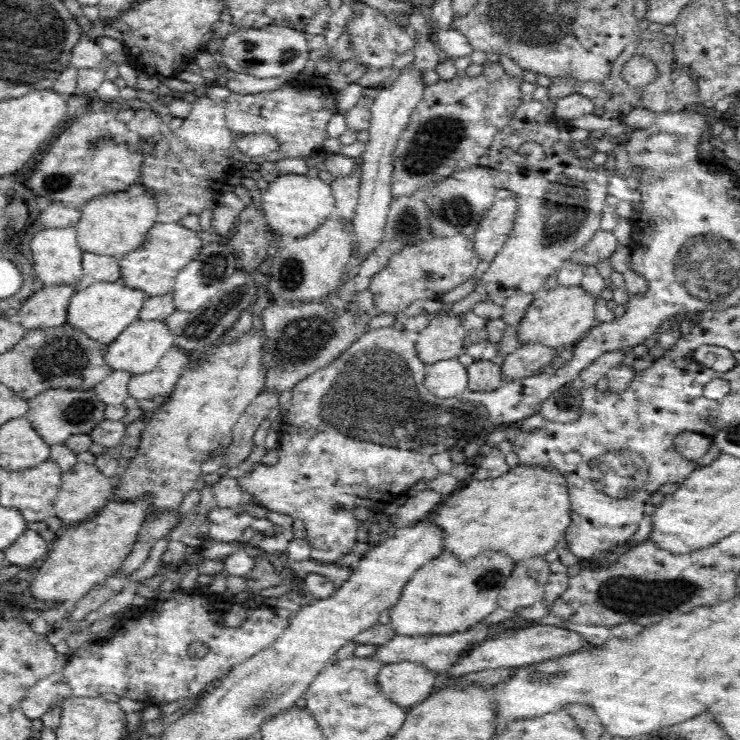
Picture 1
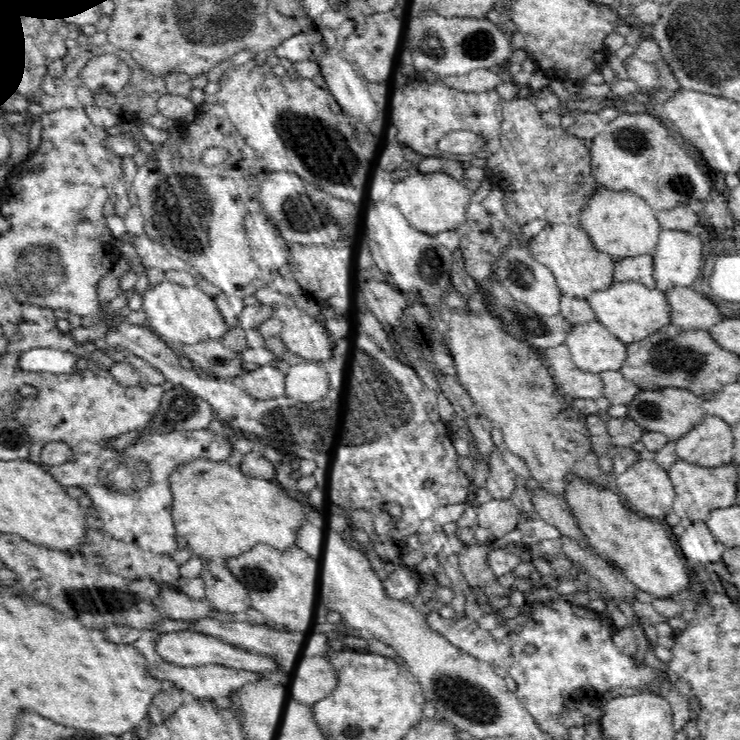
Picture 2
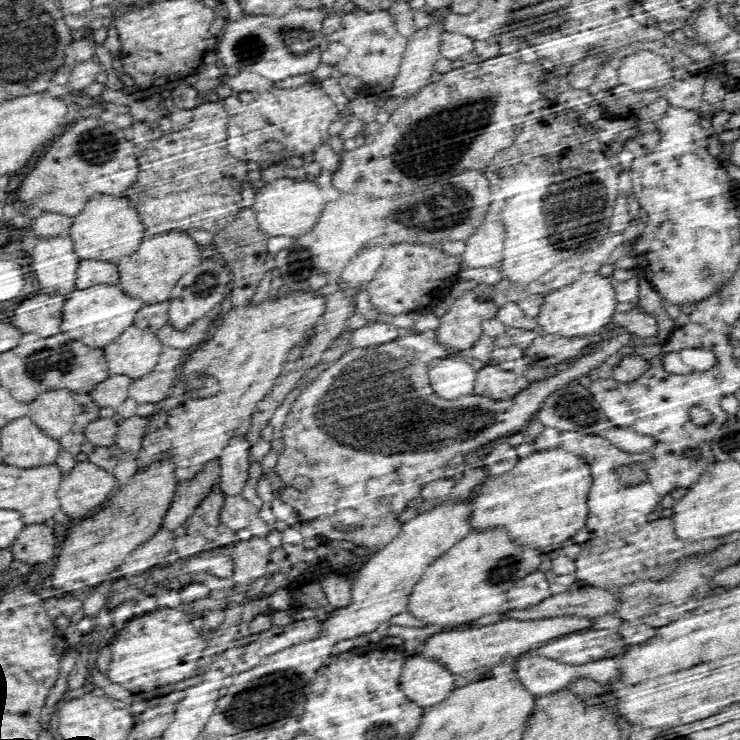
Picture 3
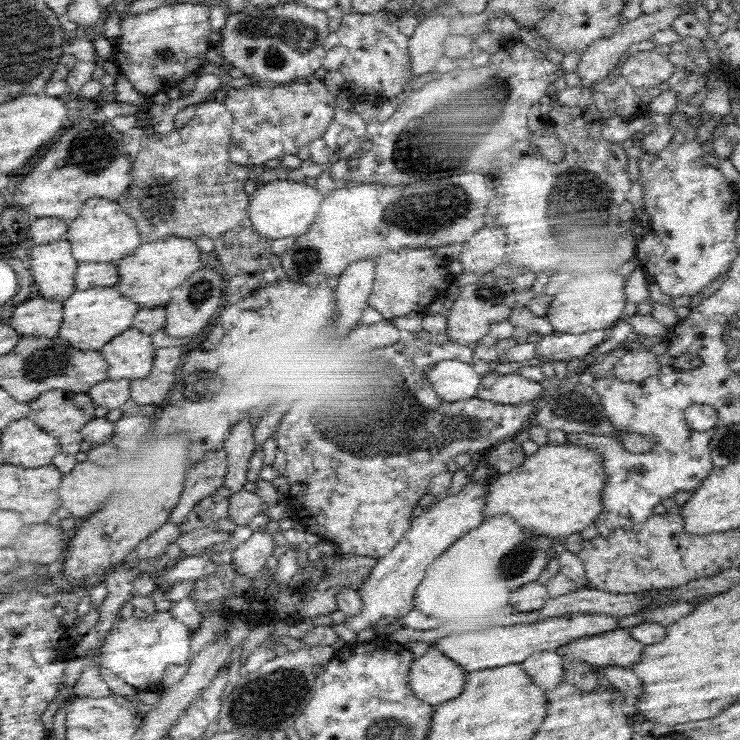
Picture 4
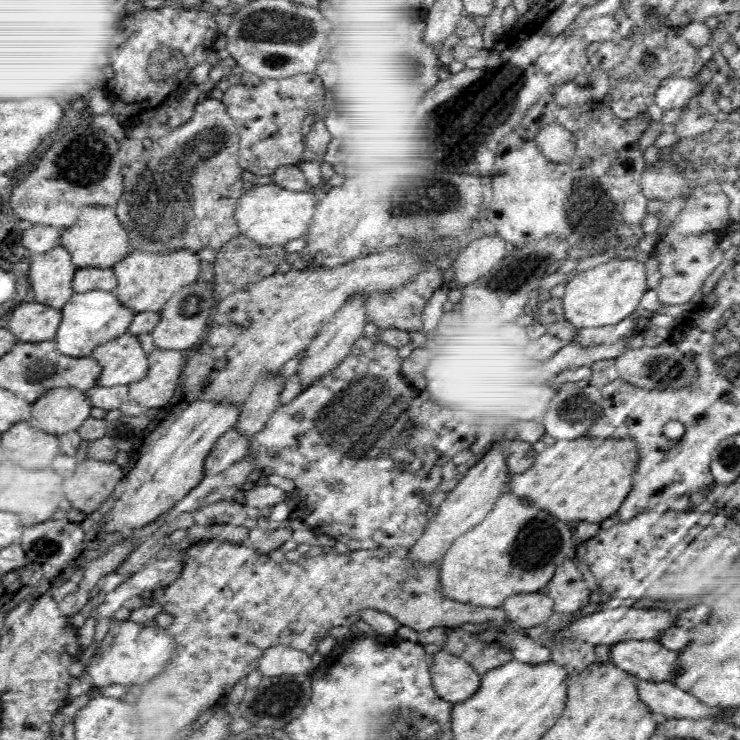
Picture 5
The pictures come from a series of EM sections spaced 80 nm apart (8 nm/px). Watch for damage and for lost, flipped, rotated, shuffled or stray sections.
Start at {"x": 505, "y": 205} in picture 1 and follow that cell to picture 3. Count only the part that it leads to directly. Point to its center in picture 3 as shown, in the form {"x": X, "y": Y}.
{"x": 485, "y": 249}

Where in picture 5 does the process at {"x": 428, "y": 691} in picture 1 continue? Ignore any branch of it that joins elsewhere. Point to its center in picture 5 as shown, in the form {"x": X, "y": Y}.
{"x": 454, "y": 680}

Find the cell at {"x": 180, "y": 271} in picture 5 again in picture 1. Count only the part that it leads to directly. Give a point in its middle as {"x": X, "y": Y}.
{"x": 153, "y": 267}

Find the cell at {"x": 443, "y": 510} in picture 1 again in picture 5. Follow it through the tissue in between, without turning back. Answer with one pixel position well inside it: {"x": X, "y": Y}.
{"x": 585, "y": 480}

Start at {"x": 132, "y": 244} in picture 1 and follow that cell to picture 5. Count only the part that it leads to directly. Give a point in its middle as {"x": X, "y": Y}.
{"x": 97, "y": 239}

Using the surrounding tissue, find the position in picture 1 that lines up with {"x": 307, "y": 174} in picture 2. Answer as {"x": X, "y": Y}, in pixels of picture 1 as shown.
{"x": 447, "y": 171}

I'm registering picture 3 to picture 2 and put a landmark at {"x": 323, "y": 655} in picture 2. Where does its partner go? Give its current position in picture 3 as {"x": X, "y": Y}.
{"x": 402, "y": 658}

